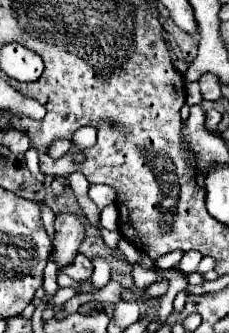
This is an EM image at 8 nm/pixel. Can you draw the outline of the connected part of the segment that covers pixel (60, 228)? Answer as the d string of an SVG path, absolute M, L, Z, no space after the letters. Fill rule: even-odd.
M60 213L56 217L54 251L56 251L58 267L64 267L66 263L70 263L70 259L74 259L74 255L78 253L78 247L86 237L84 225L86 225L86 217L80 217L76 213Z

